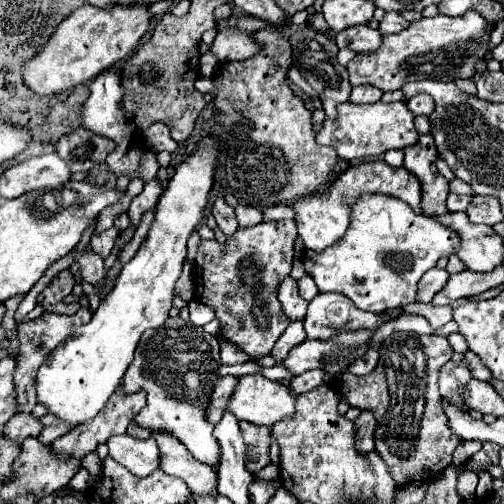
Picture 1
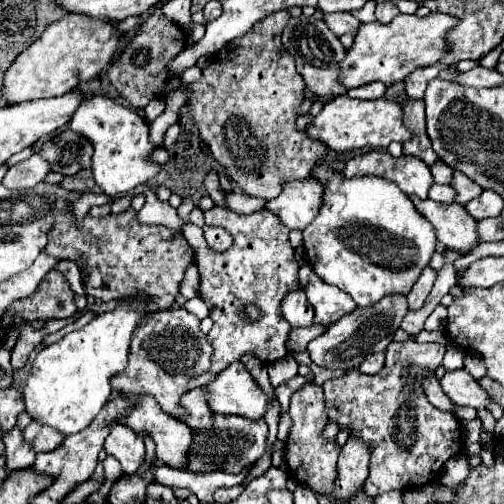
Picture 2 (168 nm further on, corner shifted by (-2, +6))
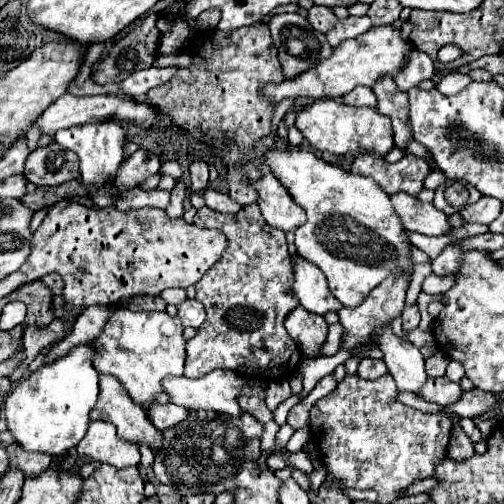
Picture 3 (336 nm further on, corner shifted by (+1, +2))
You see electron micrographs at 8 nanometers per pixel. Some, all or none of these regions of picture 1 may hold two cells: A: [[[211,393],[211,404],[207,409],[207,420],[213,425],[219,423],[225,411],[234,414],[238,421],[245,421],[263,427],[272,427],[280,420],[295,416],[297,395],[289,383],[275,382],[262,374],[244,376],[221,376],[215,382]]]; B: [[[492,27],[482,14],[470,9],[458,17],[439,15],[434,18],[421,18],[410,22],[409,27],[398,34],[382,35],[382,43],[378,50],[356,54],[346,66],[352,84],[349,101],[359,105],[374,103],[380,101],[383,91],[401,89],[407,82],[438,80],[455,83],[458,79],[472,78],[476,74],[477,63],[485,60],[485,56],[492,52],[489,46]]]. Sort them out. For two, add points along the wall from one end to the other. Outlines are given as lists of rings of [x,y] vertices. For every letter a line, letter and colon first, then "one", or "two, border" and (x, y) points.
A: two, border (240, 377), (227, 400), (226, 410)
B: two, border (352, 87), (366, 83), (374, 85), (382, 91)

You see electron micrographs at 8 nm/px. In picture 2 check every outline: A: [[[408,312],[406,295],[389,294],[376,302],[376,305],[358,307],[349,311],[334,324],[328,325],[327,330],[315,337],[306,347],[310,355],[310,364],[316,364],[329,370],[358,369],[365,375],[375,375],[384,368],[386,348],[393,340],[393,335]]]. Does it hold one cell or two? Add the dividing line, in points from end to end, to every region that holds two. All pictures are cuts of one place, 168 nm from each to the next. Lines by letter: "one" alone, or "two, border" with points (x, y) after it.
A: two, border (385, 351), (369, 353), (357, 368)

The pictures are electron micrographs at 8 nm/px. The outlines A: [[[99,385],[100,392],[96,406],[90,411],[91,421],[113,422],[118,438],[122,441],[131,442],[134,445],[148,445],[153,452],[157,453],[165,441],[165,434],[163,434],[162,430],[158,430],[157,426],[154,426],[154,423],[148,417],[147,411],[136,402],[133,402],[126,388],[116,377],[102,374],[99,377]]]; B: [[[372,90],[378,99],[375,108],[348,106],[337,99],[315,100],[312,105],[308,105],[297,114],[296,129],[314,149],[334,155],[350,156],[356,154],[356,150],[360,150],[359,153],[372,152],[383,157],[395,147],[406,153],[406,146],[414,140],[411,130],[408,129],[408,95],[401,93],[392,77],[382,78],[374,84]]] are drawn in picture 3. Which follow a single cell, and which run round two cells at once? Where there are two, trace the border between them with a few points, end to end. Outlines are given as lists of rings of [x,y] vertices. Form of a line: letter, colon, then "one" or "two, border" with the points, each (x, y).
A: one
B: two, border (375, 108), (389, 118), (395, 146)

